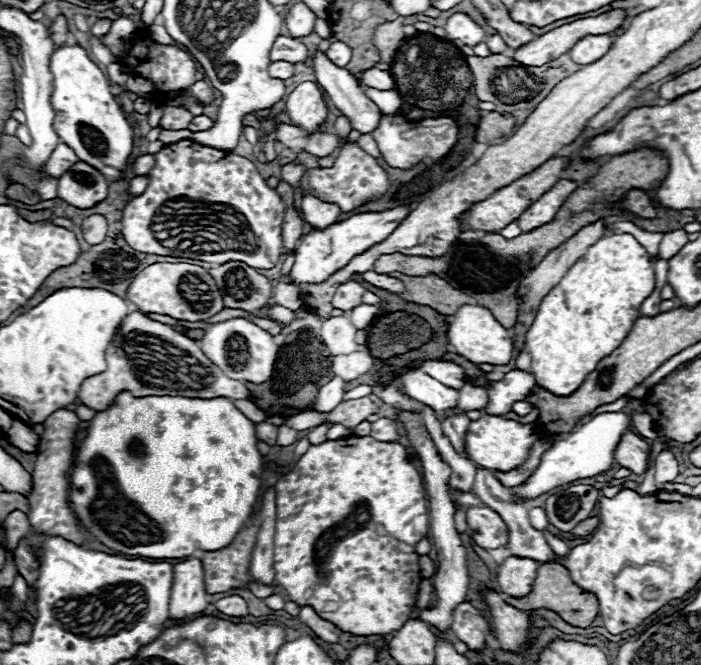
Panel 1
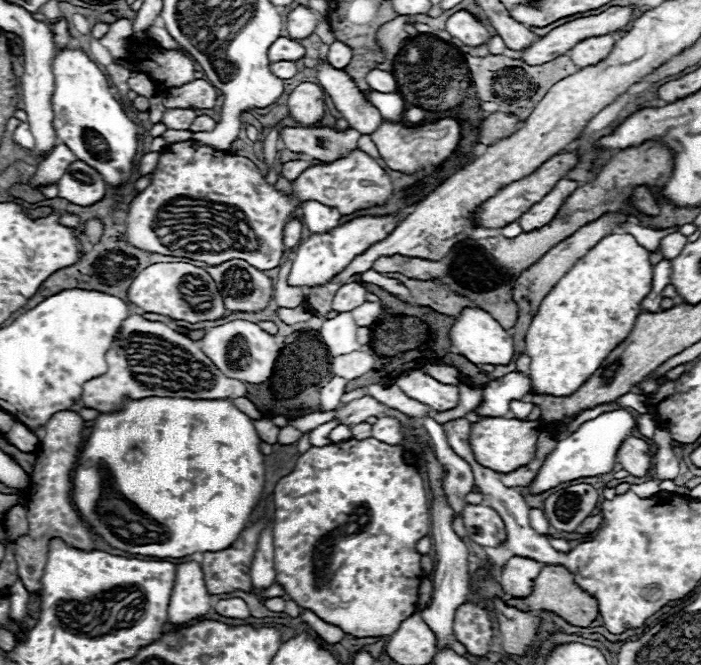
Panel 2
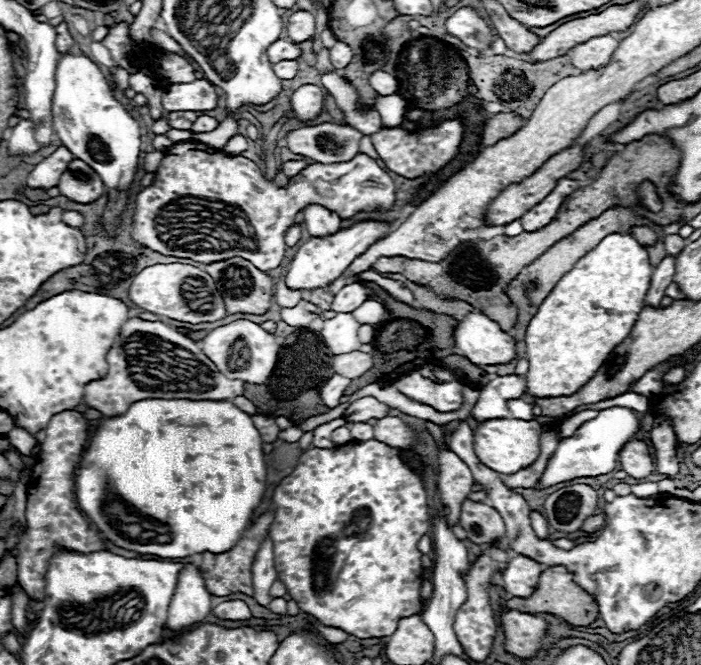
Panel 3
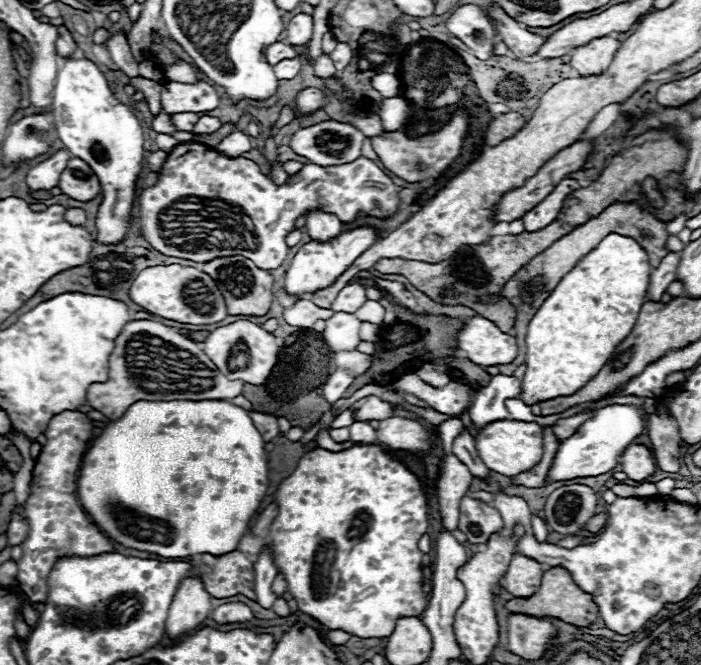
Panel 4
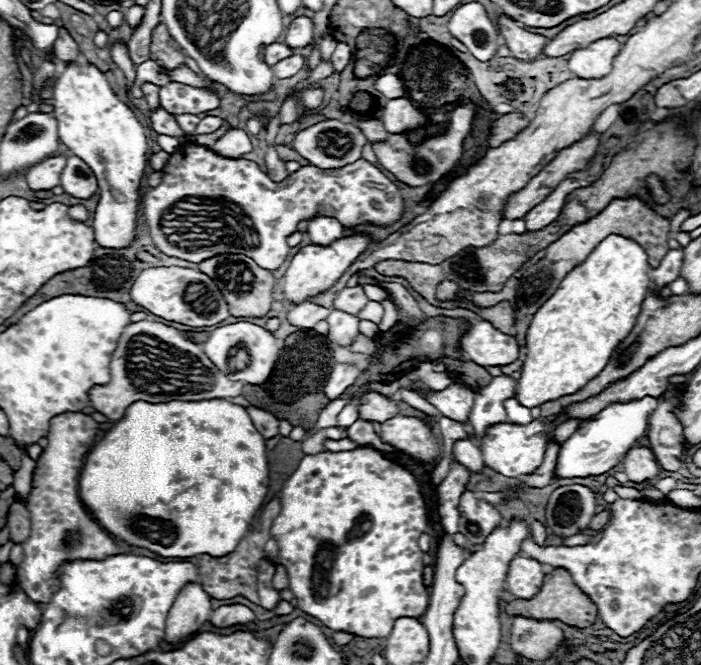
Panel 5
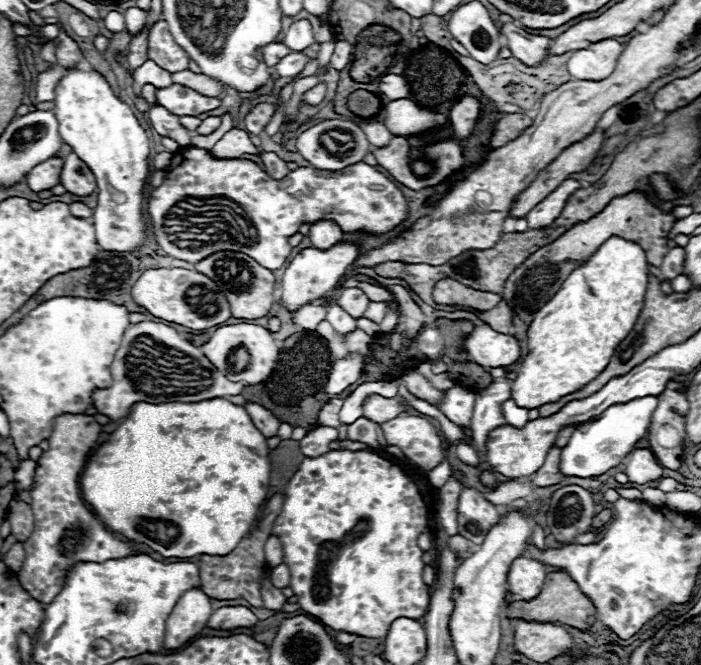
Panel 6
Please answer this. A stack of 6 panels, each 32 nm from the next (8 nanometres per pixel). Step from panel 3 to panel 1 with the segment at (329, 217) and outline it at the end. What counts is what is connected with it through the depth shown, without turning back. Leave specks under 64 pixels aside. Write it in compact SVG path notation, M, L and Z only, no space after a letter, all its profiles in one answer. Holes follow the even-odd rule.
M314 196L302 198L302 216L310 224L310 228L328 228L334 220L340 218L340 208L336 204L326 204Z

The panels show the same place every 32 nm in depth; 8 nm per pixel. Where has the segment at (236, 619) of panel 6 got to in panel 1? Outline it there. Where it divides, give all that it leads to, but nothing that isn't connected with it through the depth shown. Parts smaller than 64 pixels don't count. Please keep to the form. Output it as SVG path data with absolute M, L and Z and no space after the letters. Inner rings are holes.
M228 596L228 598L222 598L216 602L216 608L218 612L226 614L226 616L236 616L236 618L242 618L242 616L248 616L248 604L244 598L240 596Z

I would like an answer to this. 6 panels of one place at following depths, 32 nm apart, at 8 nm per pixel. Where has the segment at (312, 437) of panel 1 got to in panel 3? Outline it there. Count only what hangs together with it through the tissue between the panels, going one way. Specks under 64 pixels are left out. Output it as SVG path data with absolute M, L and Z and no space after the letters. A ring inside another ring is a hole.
M342 416L342 418L336 418L336 420L328 422L328 424L318 426L318 428L314 430L314 440L312 440L312 444L318 446L318 448L340 448L340 446L336 446L336 444L330 440L330 434L332 434L334 428L344 426L344 424L348 424L348 420Z

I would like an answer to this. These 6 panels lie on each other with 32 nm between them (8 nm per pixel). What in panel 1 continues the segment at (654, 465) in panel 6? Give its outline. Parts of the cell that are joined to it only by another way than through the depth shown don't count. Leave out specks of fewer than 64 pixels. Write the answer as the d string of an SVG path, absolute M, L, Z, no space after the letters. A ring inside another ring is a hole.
M626 432L614 452L614 460L632 474L644 474L650 462L650 446L634 432Z

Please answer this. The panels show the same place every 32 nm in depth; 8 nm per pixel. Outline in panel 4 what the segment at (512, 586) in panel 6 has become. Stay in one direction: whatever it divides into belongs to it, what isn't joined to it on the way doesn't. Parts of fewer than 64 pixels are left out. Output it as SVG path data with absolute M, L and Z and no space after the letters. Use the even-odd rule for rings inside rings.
M518 554L516 558L510 560L510 566L504 574L504 588L516 598L526 598L538 592L542 576L544 570L540 562Z

